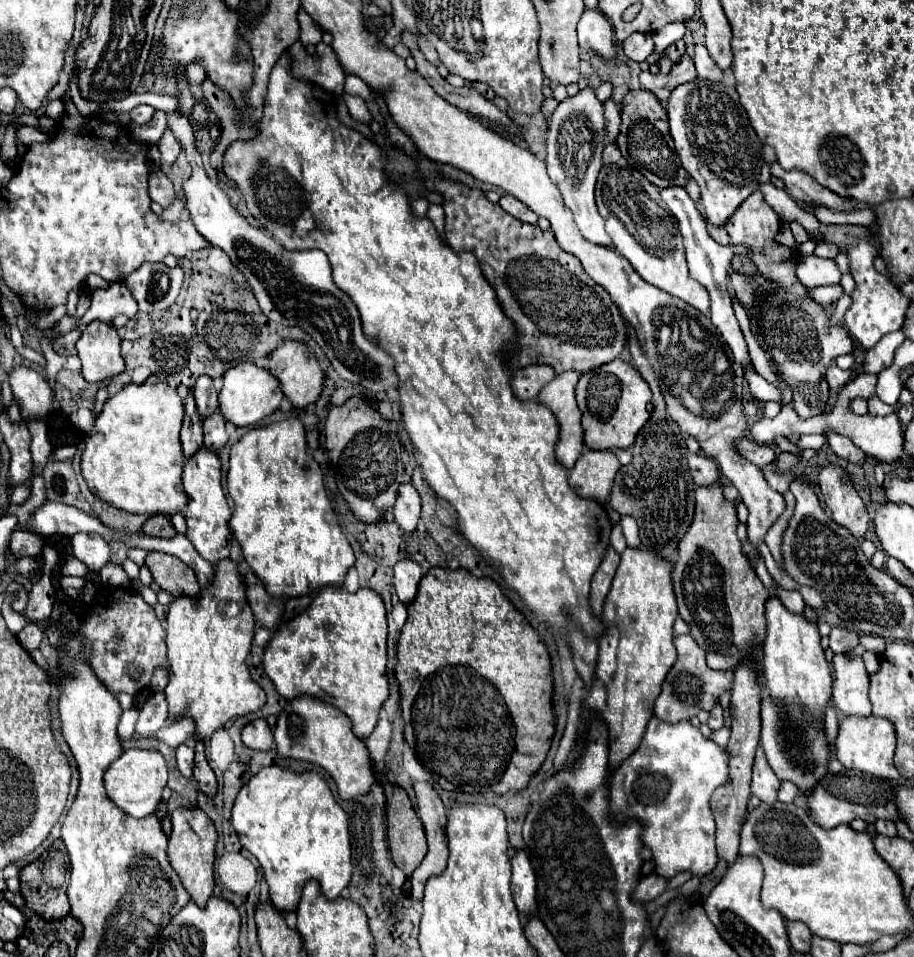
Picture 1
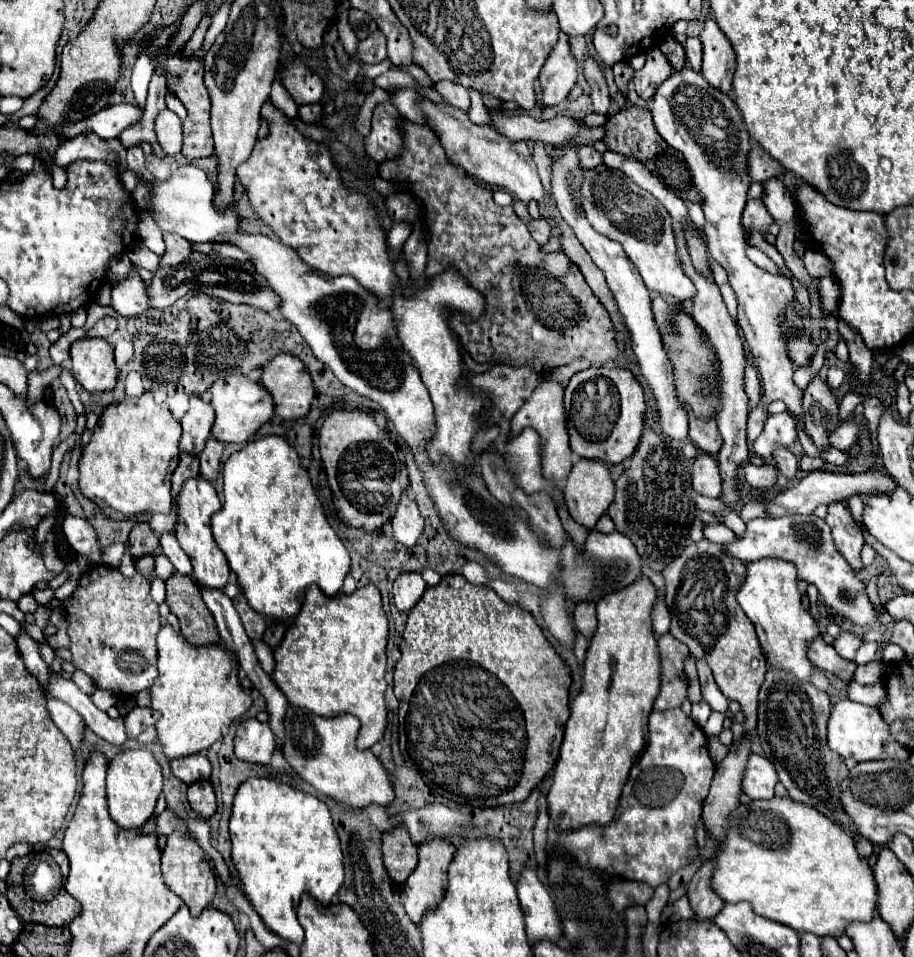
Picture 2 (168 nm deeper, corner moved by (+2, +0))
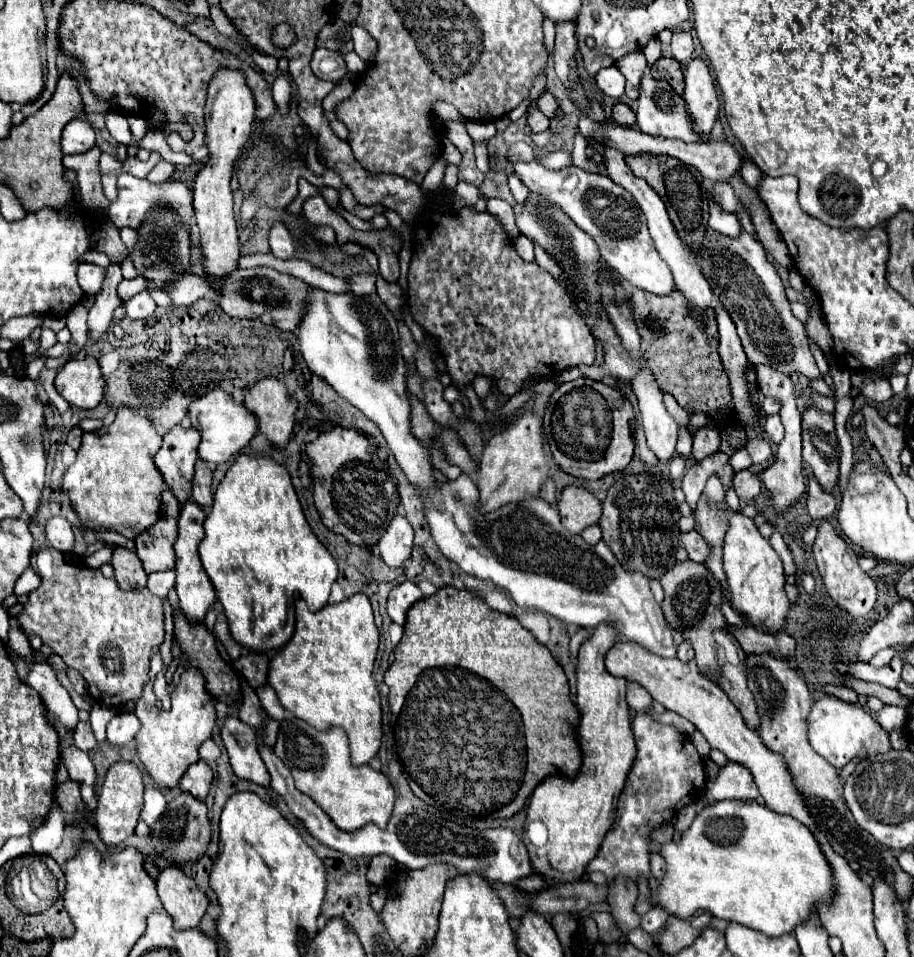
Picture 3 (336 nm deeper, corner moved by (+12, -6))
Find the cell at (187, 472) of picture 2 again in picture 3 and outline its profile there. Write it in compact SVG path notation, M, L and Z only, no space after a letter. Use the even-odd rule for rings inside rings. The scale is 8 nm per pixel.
M171 494L163 496L159 520L135 538L137 556L141 558L147 574L159 570L173 570L175 564L173 544L177 540L177 516L179 516L179 500Z

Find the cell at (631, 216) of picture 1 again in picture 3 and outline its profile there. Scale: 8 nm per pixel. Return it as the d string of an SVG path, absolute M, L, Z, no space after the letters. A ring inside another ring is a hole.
M517 162L515 174L521 182L531 190L555 206L559 206L583 232L587 232L599 246L601 258L617 272L629 286L665 296L675 290L673 276L665 262L659 258L657 250L653 248L653 240L649 236L649 228L643 220L641 208L637 200L619 184L615 184L609 176L585 172L577 166L563 168L563 170L547 170L539 162Z

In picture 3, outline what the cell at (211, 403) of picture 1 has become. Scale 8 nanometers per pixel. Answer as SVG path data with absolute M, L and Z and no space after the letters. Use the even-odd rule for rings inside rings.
M177 424L163 436L163 446L155 454L155 466L163 474L165 484L179 498L179 504L189 500L199 440L201 432L197 428Z

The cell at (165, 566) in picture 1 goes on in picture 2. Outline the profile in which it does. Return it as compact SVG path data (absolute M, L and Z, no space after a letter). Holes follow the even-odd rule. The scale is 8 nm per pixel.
M173 574L167 582L167 604L179 618L181 634L195 646L219 644L221 638L215 630L215 620L201 598L201 588L183 574Z

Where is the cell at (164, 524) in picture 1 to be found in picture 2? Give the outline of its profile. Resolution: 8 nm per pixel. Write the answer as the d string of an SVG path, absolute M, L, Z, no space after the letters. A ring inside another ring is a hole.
M137 522L129 534L129 550L133 558L139 560L145 554L155 554L157 548L159 548L159 538L153 534L153 530L145 522Z

